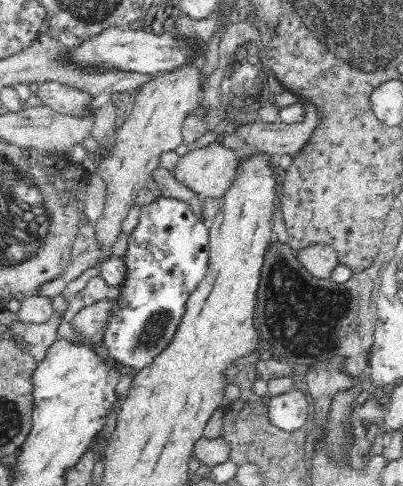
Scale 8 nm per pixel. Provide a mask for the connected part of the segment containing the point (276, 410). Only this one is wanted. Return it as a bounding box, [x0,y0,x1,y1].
[265,389,310,432]

